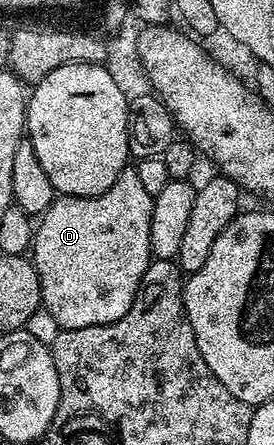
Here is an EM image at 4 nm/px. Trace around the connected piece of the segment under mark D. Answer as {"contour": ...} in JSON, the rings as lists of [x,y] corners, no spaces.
{"contour":[[[126,167],[102,195],[57,196],[52,206],[39,218],[40,225],[38,221],[30,253],[34,258],[40,280],[42,308],[50,315],[54,315],[61,329],[109,325],[122,319],[122,315],[130,311],[136,293],[140,290],[142,275],[148,262],[153,260],[150,239],[152,198],[150,191],[146,191],[146,186],[139,181],[138,171],[134,167]]]}

